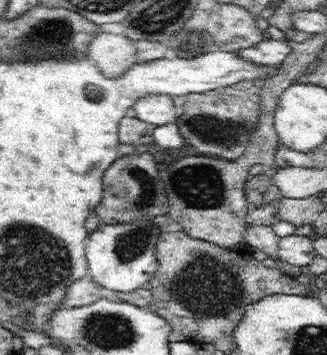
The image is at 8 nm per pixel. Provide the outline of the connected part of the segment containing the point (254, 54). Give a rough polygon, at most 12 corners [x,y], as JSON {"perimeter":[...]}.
{"perimeter":[[262,40],[238,54],[257,67],[277,67],[291,54],[288,40]]}

